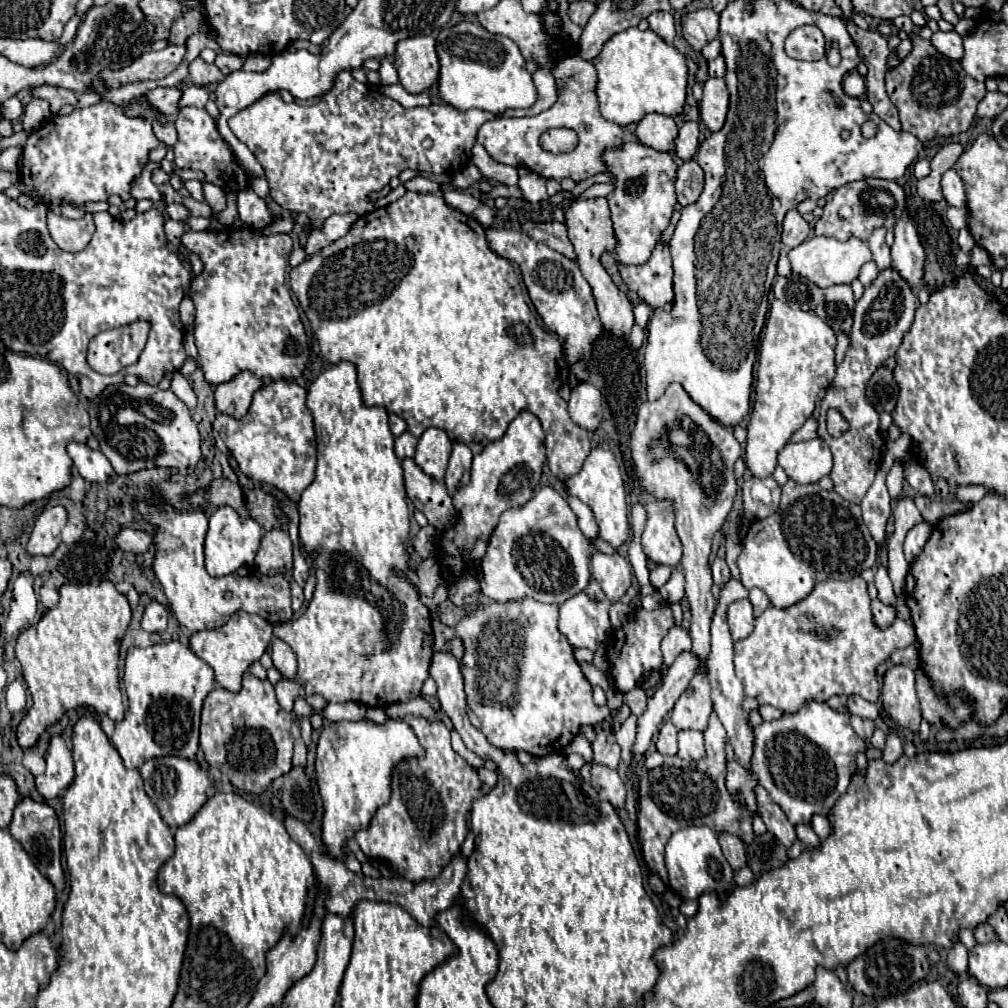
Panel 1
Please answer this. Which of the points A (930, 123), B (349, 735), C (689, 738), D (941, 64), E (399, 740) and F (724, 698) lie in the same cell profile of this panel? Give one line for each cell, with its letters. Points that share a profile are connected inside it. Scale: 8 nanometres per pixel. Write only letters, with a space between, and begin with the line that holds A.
A D
B E
C
F

